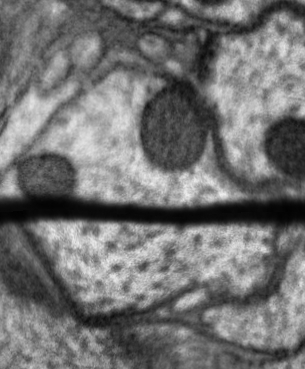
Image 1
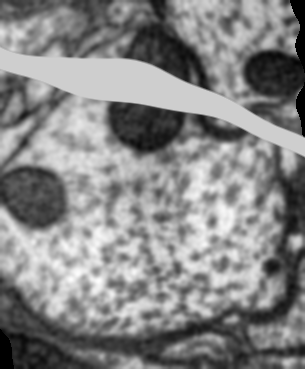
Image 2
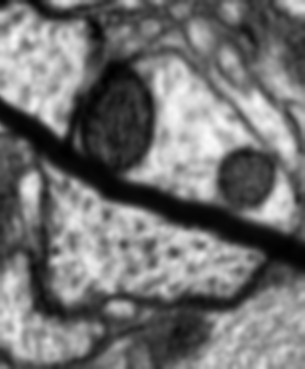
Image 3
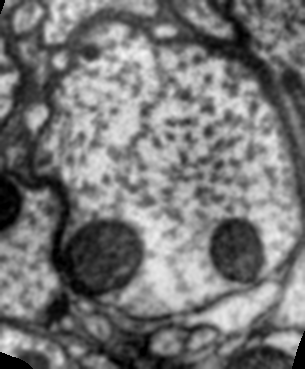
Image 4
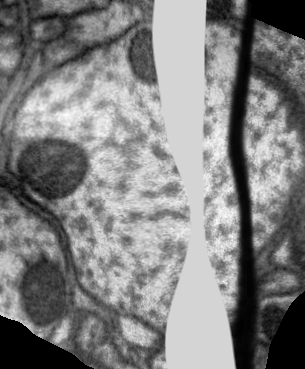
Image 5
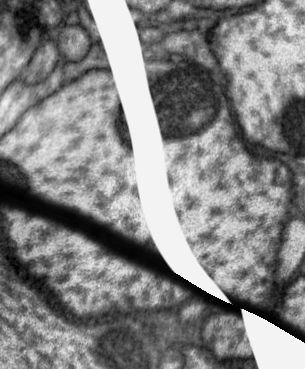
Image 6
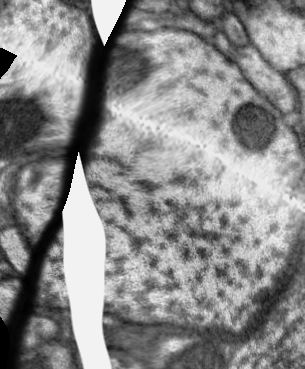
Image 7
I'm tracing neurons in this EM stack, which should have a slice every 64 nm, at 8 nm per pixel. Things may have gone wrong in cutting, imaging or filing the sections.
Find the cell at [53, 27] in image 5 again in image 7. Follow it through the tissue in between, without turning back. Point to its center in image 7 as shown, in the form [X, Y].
[235, 32]

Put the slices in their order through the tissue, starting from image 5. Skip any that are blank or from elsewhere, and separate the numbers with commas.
5, 7, 6, 3, 1, 4, 2

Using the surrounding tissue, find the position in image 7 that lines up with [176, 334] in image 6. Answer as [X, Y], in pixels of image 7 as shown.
[122, 345]

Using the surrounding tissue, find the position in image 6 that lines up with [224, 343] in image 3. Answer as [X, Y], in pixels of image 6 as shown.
[83, 360]

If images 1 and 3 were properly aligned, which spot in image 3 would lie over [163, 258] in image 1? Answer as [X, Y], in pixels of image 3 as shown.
[153, 252]

